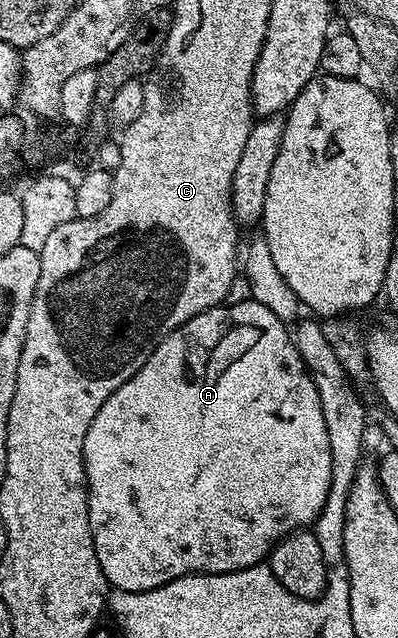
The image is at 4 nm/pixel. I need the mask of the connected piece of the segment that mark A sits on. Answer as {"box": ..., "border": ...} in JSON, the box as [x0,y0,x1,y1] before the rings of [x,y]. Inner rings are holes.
{"box":[83,300,331,592],"border":[[[244,300],[227,305],[209,308],[165,336],[165,340],[157,344],[153,356],[141,364],[139,371],[125,380],[125,384],[121,384],[121,388],[105,400],[105,404],[101,404],[101,412],[97,412],[97,416],[93,416],[93,424],[89,424],[83,449],[89,524],[101,572],[105,572],[108,583],[114,589],[142,592],[186,574],[228,574],[260,565],[281,539],[300,528],[310,527],[310,522],[324,513],[323,505],[329,496],[331,483],[329,434],[325,432],[321,396],[317,396],[317,388],[303,367],[303,357],[297,352],[292,331],[284,322],[277,320],[265,304]]]}

